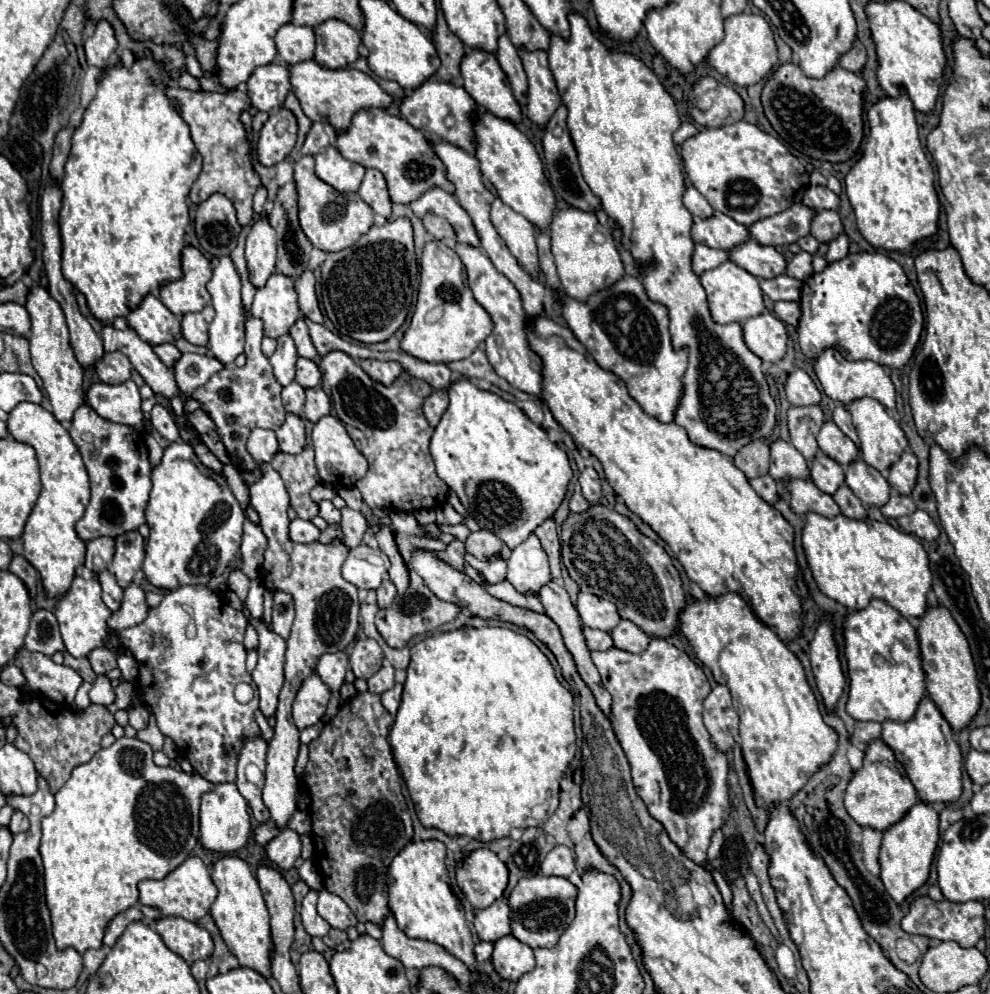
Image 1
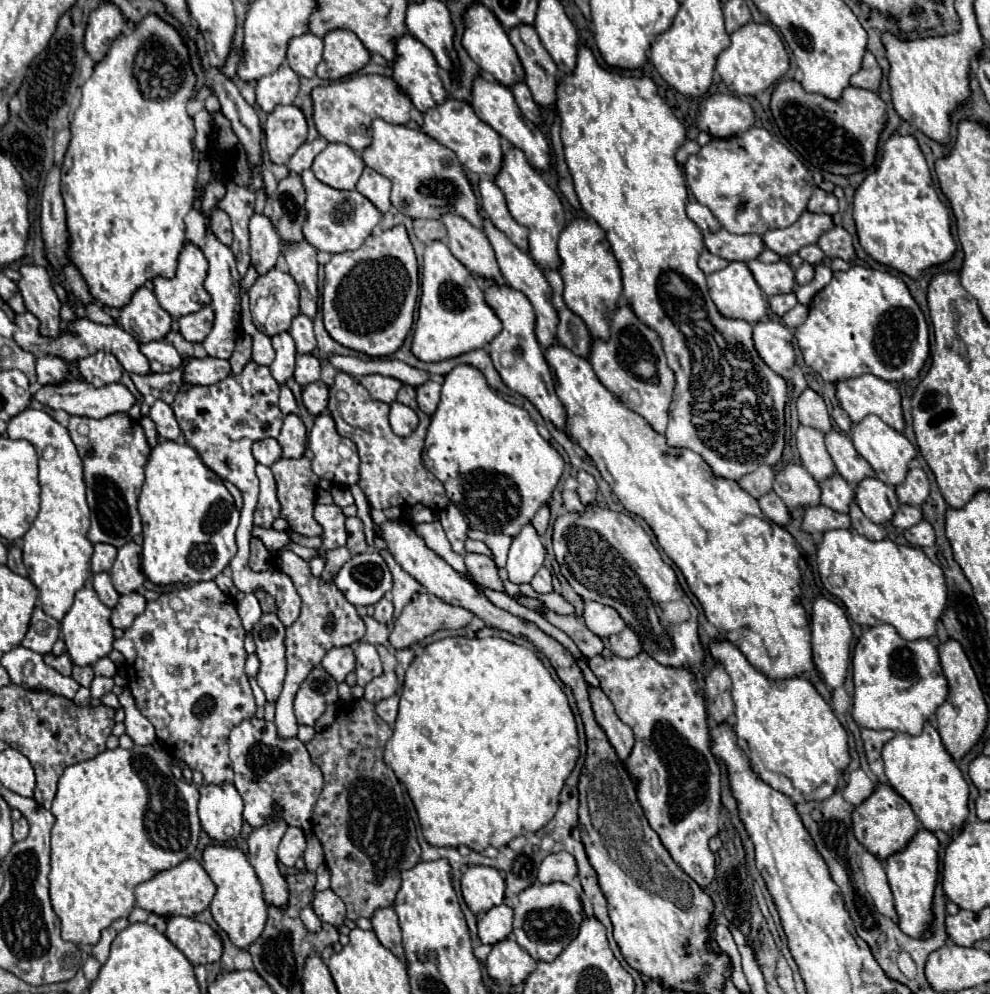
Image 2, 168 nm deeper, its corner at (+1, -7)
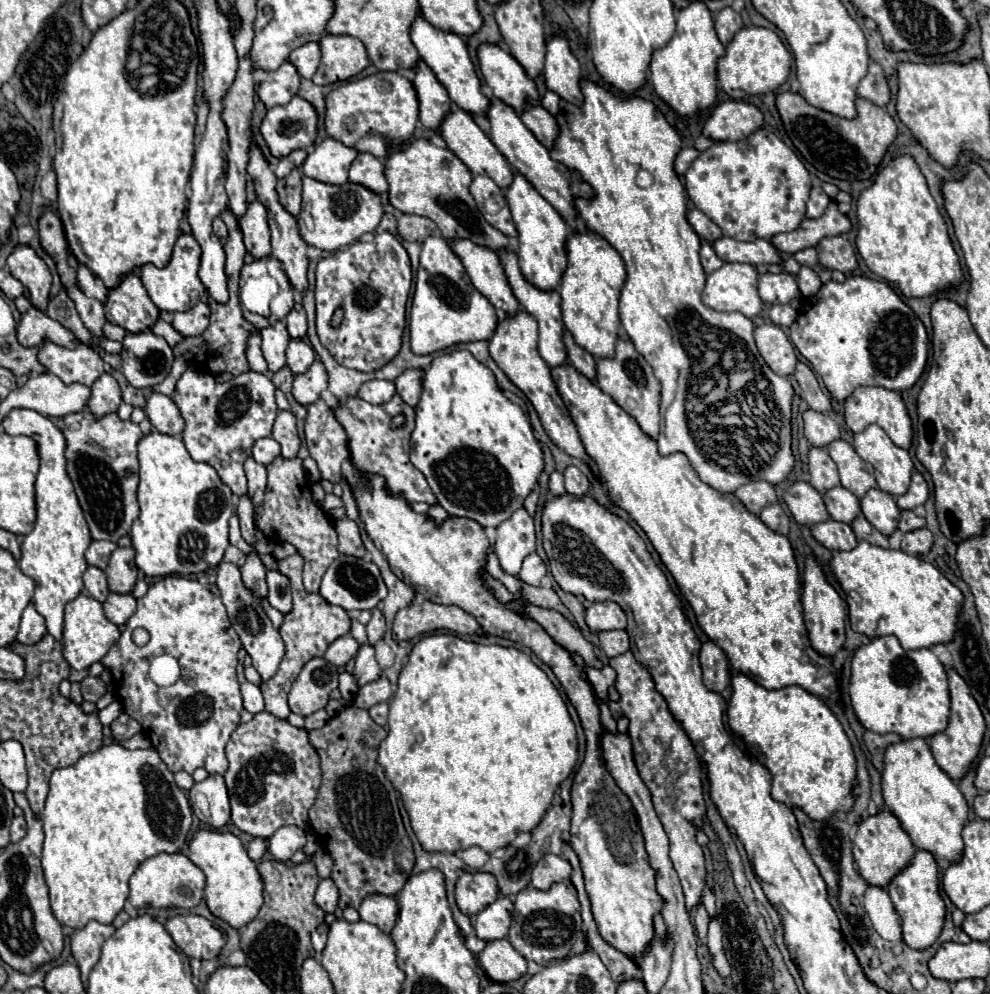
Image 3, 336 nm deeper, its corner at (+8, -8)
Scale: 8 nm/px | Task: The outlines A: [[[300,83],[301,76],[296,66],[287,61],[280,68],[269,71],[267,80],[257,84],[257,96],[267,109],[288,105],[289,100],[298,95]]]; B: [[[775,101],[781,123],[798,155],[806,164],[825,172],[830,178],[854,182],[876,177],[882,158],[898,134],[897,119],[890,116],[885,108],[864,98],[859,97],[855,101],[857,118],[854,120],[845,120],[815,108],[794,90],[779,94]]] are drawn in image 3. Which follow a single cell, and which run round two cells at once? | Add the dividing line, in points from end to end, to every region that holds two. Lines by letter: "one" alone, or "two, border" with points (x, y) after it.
A: one
B: one

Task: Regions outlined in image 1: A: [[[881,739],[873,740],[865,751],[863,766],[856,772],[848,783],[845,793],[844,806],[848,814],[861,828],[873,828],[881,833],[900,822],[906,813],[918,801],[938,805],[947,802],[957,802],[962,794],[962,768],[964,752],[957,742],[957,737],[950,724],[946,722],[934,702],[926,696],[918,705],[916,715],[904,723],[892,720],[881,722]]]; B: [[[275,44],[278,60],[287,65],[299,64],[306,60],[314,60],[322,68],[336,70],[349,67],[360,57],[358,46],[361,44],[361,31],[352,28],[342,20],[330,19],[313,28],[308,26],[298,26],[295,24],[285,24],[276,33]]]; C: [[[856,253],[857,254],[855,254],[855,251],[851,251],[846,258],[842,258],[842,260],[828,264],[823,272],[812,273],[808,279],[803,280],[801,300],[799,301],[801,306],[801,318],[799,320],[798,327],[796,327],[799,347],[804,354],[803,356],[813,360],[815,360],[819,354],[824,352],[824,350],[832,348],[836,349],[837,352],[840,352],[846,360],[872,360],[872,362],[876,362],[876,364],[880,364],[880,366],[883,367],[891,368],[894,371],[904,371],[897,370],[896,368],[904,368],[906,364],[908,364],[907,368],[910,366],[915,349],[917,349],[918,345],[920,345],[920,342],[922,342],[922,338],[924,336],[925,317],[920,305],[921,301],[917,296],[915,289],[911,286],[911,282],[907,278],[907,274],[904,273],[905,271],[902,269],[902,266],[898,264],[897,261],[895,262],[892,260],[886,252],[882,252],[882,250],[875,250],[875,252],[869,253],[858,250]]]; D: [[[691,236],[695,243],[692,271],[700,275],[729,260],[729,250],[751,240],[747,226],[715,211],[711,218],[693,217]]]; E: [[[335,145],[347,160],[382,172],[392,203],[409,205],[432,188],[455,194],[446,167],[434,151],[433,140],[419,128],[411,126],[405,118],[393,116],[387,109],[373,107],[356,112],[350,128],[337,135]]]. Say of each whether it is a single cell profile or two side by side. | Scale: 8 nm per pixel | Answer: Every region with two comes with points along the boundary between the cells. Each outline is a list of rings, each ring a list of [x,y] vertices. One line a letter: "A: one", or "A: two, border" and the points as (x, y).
A: two, border (881, 738), (894, 757), (904, 766), (905, 775), (913, 785), (919, 800)
B: two, border (313, 29), (315, 42), (313, 59)
C: one
D: two, border (695, 243), (703, 243), (727, 252)
E: one

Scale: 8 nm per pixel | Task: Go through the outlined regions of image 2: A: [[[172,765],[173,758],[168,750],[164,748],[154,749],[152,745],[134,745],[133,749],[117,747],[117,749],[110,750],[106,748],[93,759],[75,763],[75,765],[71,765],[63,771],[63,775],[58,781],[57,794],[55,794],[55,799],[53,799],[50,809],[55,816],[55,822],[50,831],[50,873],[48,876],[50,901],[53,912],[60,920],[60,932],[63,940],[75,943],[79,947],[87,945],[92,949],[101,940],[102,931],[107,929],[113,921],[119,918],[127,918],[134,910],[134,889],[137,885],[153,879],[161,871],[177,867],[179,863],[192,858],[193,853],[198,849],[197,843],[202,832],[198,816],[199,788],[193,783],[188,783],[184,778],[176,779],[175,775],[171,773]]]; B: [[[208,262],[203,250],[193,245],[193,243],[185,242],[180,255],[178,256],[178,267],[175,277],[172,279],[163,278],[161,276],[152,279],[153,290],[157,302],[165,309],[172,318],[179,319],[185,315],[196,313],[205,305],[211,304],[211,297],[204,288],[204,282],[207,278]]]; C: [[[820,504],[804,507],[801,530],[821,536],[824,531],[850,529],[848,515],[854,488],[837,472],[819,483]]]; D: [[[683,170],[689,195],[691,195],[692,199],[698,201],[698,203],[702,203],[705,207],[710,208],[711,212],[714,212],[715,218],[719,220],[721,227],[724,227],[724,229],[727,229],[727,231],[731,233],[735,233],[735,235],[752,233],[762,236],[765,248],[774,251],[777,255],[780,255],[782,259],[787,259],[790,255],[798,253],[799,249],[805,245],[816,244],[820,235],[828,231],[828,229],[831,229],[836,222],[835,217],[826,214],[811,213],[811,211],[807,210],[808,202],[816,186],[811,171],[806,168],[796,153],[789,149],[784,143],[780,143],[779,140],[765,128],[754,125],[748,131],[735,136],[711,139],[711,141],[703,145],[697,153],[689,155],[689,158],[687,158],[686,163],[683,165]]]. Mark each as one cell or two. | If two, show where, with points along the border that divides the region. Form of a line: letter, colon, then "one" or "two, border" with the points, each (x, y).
A: one
B: one
C: two, border (820, 504), (822, 503), (833, 510), (847, 514)
D: two, border (806, 210), (789, 226), (771, 228), (762, 236)

